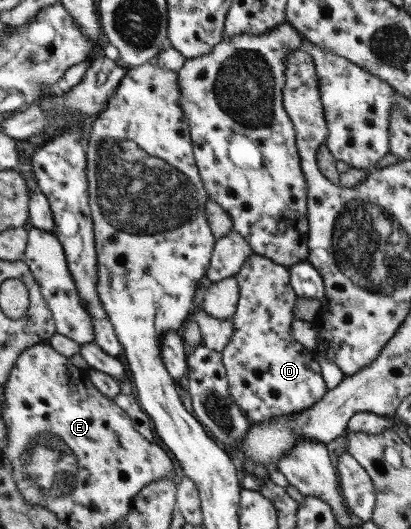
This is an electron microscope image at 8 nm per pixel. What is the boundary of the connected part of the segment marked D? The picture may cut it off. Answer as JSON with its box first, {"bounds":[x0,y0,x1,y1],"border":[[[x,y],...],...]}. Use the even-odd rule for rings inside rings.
{"bounds":[222,255,327,423],"border":[[[251,255],[236,275],[240,285],[238,310],[232,318],[235,333],[222,354],[230,379],[229,398],[235,399],[254,423],[267,423],[276,417],[302,413],[326,397],[327,382],[320,372],[317,354],[299,343],[293,335],[297,292],[291,283],[290,267],[277,264],[263,255]]]}

